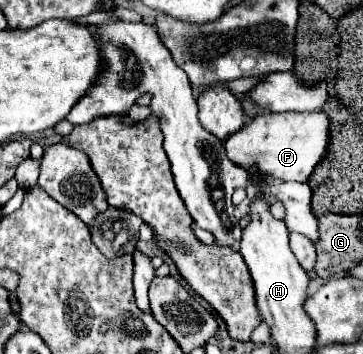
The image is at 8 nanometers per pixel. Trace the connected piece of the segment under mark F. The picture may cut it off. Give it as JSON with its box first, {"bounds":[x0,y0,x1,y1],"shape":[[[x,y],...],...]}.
{"bounds":[224,111,330,183],"shape":[[[324,111],[258,115],[250,125],[244,125],[224,143],[228,157],[244,169],[248,169],[250,163],[256,163],[264,175],[300,183],[310,179],[314,167],[326,157],[328,145],[330,117]]]}

